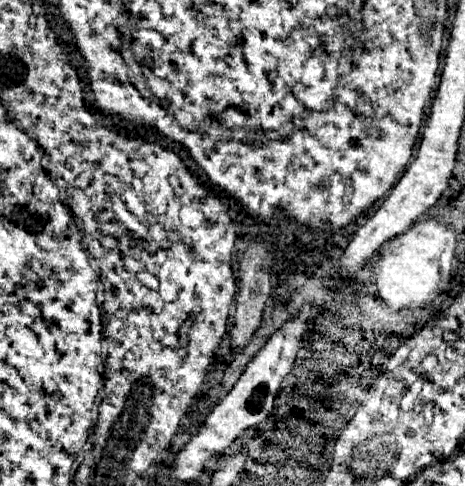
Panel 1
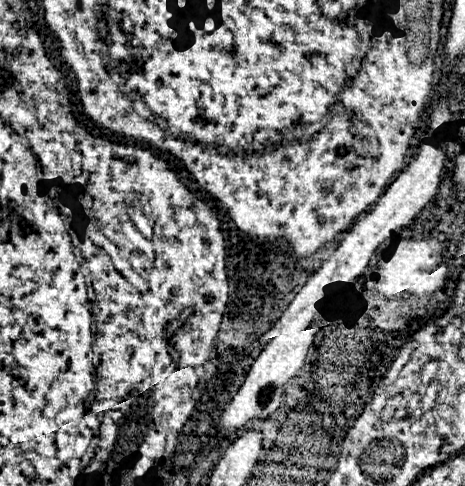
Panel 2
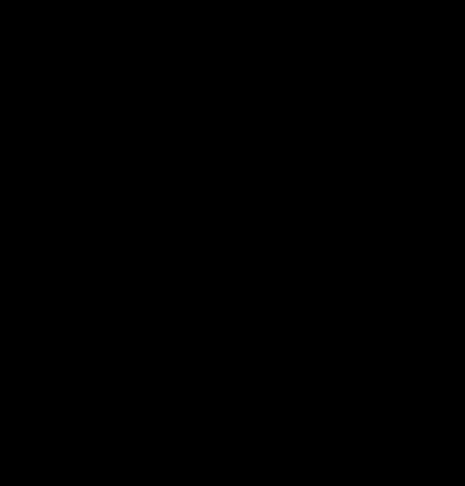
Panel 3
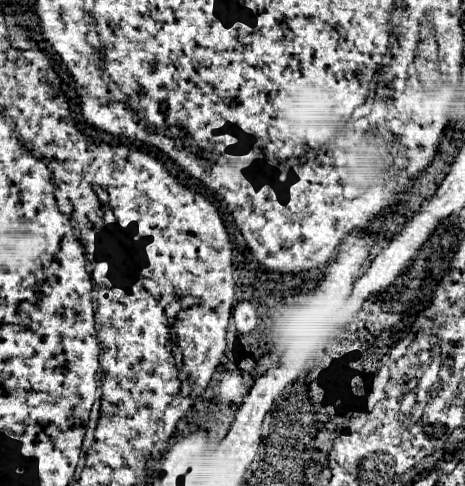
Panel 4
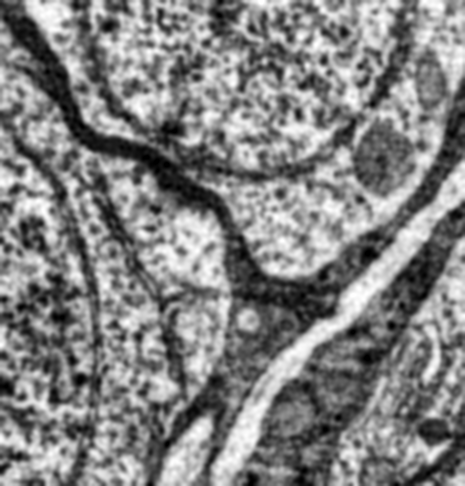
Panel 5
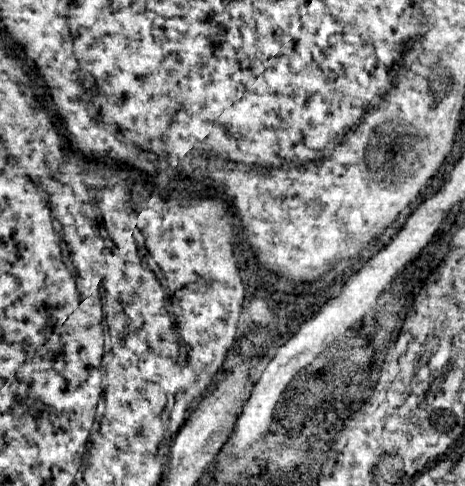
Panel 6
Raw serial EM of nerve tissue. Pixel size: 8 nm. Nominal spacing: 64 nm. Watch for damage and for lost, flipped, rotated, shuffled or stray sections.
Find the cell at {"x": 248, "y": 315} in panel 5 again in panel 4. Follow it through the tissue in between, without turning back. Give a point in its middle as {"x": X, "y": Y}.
{"x": 245, "y": 317}

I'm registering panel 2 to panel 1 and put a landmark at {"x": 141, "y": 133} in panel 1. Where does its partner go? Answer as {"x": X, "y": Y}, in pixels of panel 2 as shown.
{"x": 133, "y": 136}

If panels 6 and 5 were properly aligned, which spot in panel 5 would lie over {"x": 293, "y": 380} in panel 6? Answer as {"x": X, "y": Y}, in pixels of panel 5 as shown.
{"x": 284, "y": 391}

